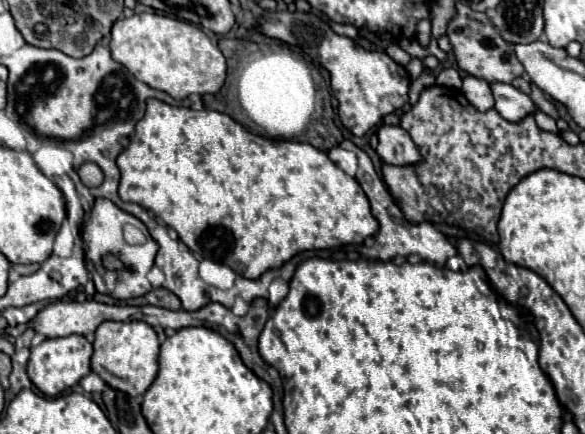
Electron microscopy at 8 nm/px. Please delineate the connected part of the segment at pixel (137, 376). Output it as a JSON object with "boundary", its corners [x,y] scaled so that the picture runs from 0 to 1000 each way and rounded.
{"boundary":[[[176,742],[162,765],[159,788],[159,820],[156,820],[156,848],[176,871],[179,885],[186,885],[197,899],[217,903],[221,912],[244,908],[258,880],[268,866],[268,825],[272,825],[272,783],[265,760],[248,742]]]}

